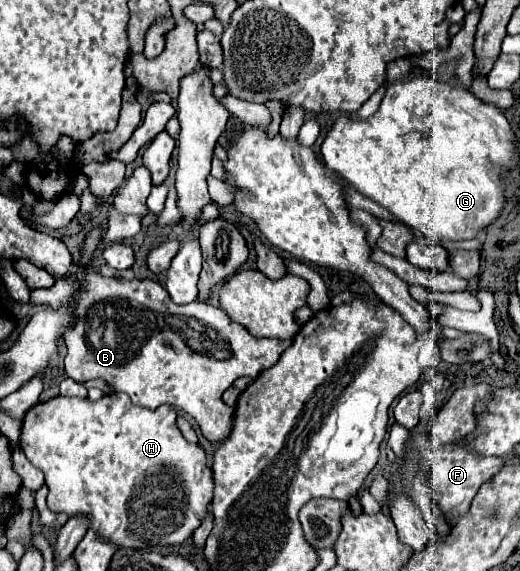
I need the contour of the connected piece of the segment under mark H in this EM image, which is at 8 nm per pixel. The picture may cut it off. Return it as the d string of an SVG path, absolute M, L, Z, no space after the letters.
M111 392L105 394L103 398L91 402L89 398L63 398L57 396L49 402L41 402L37 406L33 406L27 412L27 420L23 418L23 430L21 430L21 448L27 454L27 458L31 460L33 466L37 466L39 470L43 470L45 474L45 484L49 486L49 496L47 496L47 504L53 512L65 512L69 516L75 514L85 514L91 518L91 528L99 530L103 538L111 540L113 544L117 544L119 548L145 548L145 546L177 546L181 542L185 542L201 524L201 520L205 518L207 510L209 510L209 502L213 498L213 474L207 468L207 458L205 452L199 448L199 444L189 444L183 434L179 432L177 424L175 424L175 410L173 406L159 406L155 410L149 408L139 408L135 406L125 392Z

